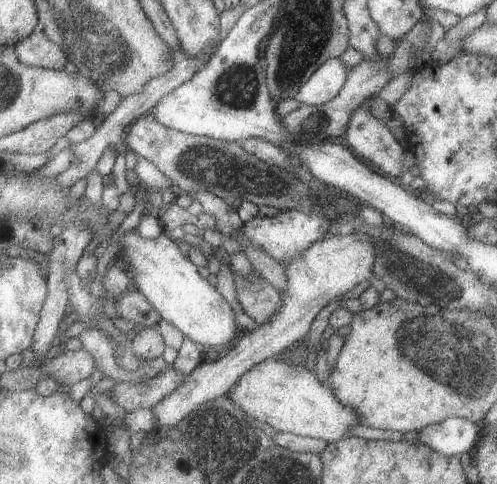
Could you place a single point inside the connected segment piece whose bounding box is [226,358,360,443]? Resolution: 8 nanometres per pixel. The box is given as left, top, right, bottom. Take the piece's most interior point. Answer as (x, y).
(281, 396)

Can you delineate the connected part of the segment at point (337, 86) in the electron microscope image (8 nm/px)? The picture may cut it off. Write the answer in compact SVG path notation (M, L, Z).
M340 57L329 58L304 83L295 100L301 104L316 106L330 102L342 90L350 71Z

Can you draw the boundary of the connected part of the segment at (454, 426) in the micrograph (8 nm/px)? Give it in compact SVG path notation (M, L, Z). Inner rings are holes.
M450 417L442 422L424 426L420 432L417 432L415 441L420 442L420 444L426 444L438 454L443 454L446 457L460 456L464 452L471 454L480 441L480 428L480 425L475 422L470 422L463 418Z

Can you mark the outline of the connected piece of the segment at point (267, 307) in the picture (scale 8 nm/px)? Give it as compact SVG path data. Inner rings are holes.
M235 273L235 286L238 300L248 315L258 326L270 322L270 318L282 306L281 292L270 286L260 275L256 278L242 278Z

